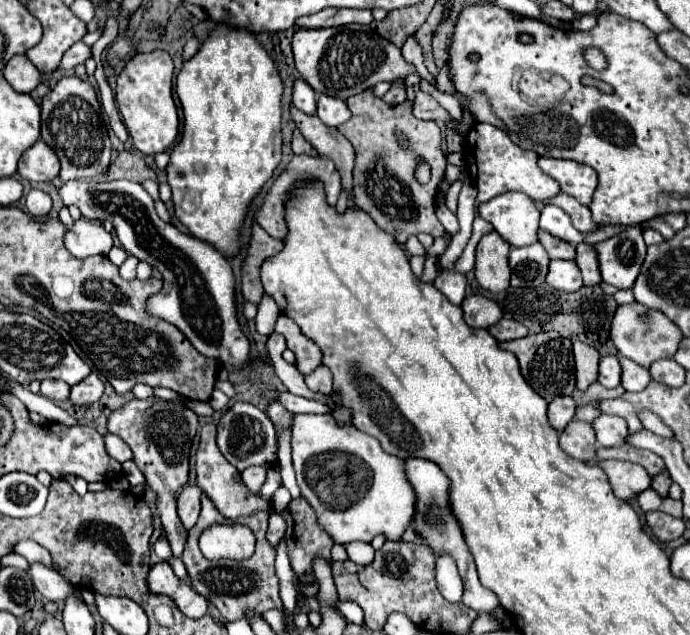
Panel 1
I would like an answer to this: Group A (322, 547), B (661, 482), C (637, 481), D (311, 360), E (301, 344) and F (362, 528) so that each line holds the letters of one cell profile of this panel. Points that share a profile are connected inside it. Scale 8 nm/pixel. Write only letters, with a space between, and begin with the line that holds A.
A
B
C
D E
F

